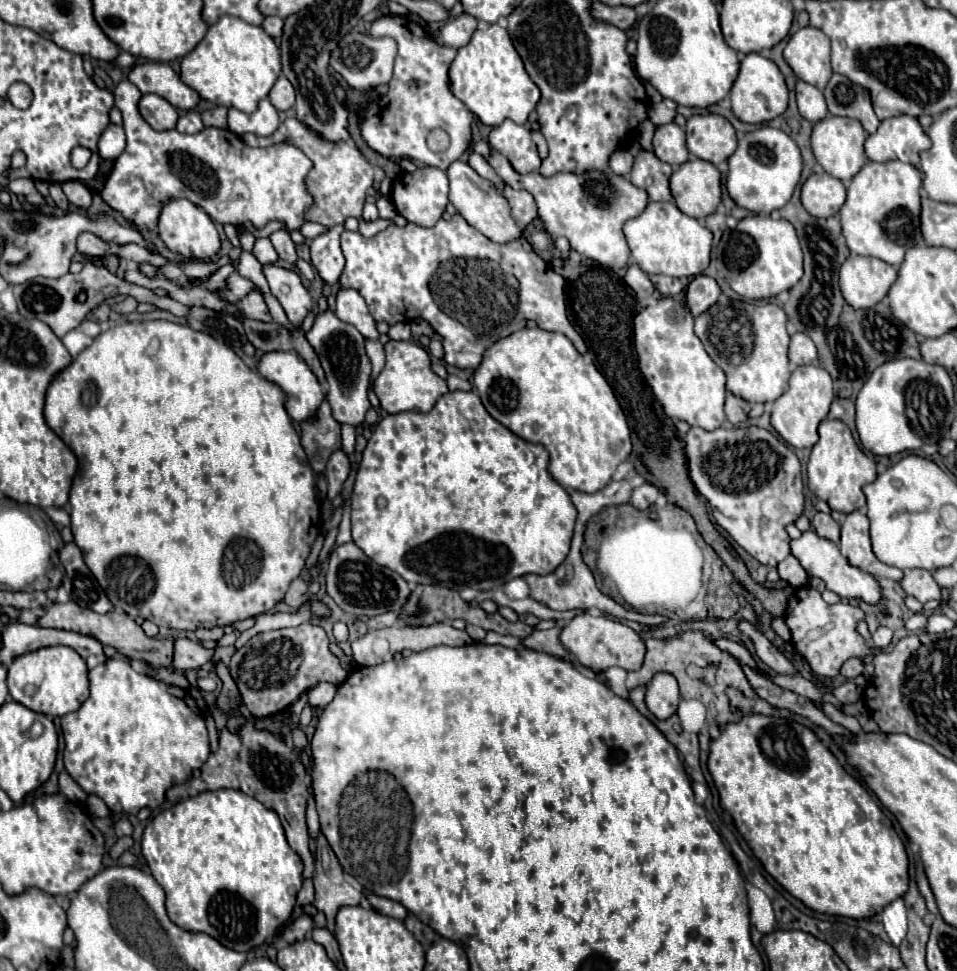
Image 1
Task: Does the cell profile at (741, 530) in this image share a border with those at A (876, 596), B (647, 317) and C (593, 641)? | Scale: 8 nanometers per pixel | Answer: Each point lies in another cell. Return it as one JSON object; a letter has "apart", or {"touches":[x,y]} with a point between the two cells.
{"A":{"touches":[790,547]},"B":{"touches":[707,429]},"C":"apart"}

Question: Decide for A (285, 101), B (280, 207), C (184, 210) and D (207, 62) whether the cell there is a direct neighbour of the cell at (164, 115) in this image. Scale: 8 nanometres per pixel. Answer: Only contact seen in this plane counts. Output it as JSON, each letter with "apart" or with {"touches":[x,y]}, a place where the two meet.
{"A":"apart","B":{"touches":[147,121]},"C":"apart","D":"apart"}

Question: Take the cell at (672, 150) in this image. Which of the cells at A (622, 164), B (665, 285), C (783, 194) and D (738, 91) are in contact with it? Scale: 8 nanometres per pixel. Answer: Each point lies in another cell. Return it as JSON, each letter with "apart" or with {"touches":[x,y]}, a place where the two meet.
{"A":"apart","B":"apart","C":"apart","D":"apart"}

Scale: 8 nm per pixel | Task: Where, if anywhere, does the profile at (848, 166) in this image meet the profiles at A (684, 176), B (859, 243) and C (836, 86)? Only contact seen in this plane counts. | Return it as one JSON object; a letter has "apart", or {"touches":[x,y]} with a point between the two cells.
{"A":"apart","B":{"touches":[856,172]},"C":{"touches":[851,118]}}

